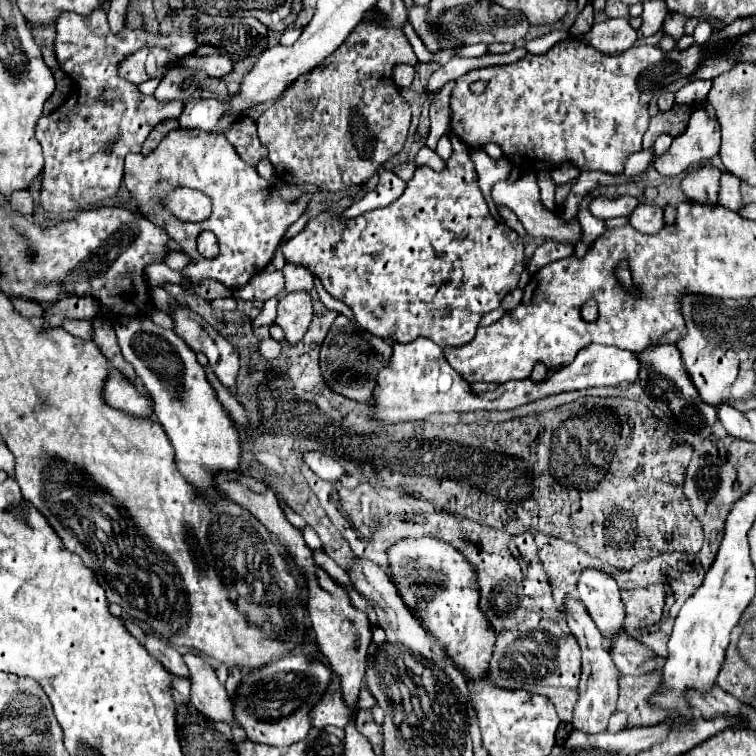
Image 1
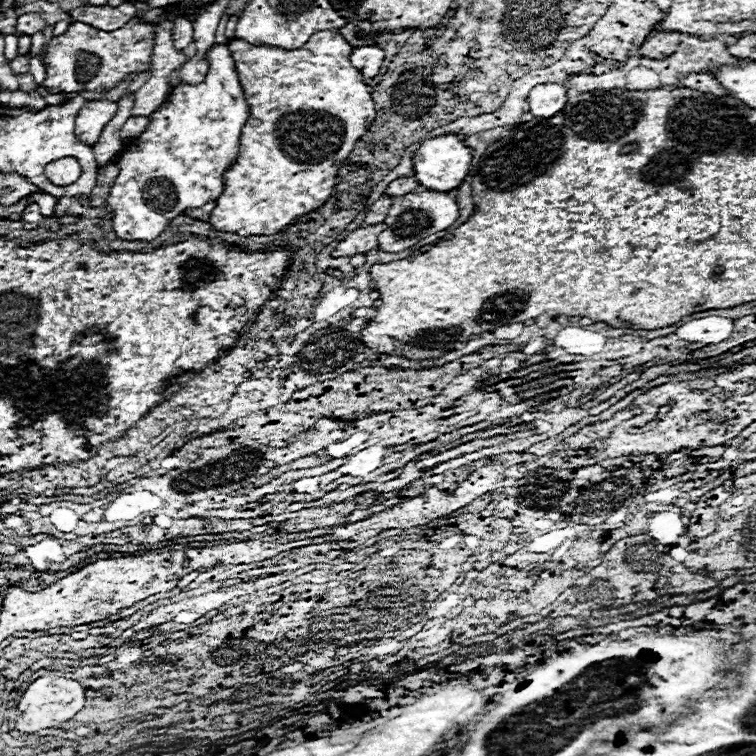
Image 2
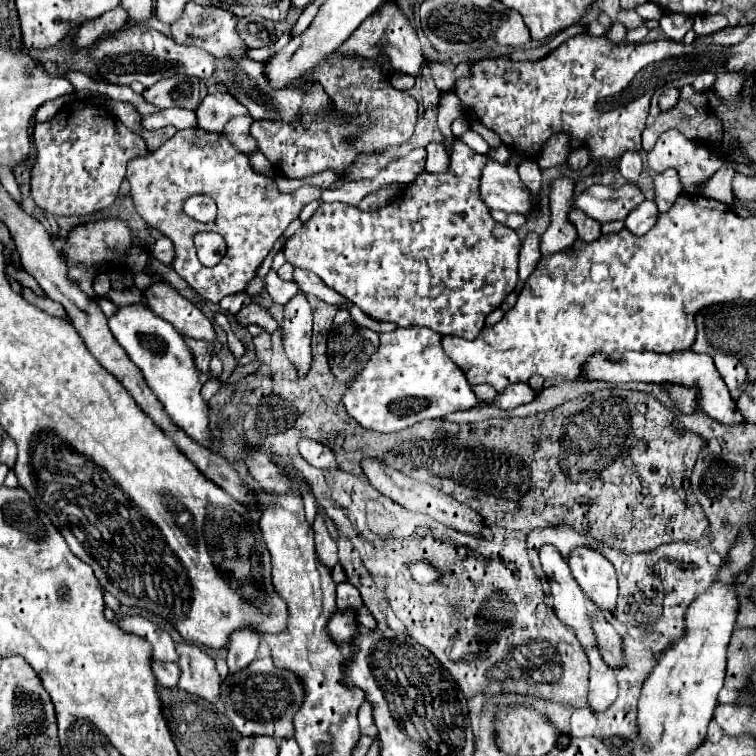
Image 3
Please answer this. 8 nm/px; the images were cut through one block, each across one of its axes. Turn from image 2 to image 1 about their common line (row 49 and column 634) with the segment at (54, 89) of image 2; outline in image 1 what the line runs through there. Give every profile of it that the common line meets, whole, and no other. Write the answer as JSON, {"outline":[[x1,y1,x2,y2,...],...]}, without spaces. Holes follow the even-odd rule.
{"outline":[[568,38,552,46,546,54,524,58,506,64,490,66,482,70,472,70,456,80,450,96,450,132,458,136,468,148,478,150,494,142,502,152,514,162,522,164,522,152,532,152,530,160,542,168,552,170,562,164,572,164,578,170,600,170,606,174,622,174,624,164,630,154,642,150,642,136,648,128,648,102,664,86,680,78,688,78,696,68,696,58,700,58,704,46,692,46,688,50,662,52,658,46,632,46,622,54,600,54,592,46,584,44,580,38],[476,80,486,82,486,92,474,96,468,86]]}

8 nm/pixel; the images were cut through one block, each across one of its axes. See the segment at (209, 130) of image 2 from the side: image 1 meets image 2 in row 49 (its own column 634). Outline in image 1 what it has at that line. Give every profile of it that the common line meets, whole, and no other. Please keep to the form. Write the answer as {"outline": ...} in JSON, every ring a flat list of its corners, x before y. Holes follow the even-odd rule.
{"outline":[[642,204,630,214,630,226,644,234,658,234,664,226,664,214,660,206]]}

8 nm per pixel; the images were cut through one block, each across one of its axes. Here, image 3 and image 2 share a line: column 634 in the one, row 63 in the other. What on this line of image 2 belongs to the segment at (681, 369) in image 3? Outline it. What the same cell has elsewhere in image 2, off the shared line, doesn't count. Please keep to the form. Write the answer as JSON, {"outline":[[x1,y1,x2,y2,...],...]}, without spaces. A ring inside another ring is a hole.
{"outline":[[376,46,354,48,350,58,352,58,352,66,358,68,364,78,374,78,380,72,380,66,384,60,384,50,376,48]]}

